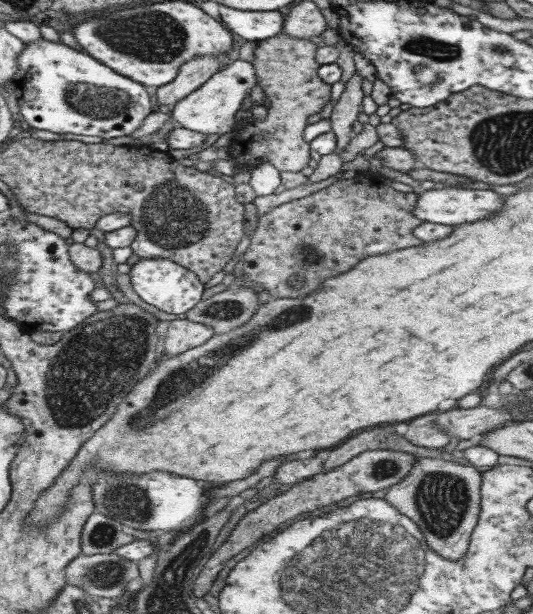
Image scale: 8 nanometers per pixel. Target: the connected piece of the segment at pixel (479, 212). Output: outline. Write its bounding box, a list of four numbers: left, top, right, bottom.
[412,186,501,227]

